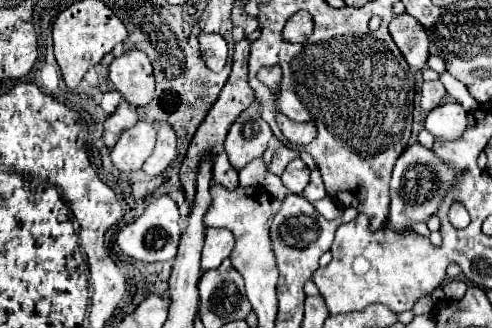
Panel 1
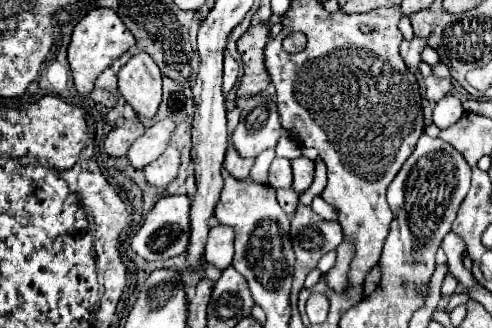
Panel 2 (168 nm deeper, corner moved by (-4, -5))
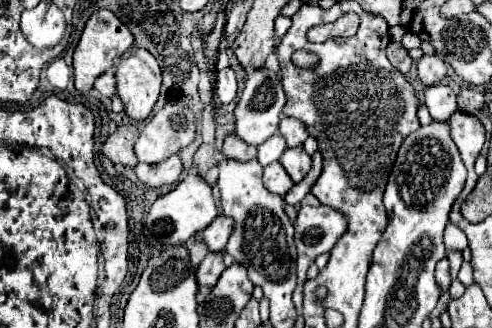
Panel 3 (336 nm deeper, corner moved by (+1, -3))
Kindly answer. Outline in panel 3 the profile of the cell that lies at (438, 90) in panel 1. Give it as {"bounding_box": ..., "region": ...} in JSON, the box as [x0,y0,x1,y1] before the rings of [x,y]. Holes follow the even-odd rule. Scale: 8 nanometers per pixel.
{"bounding_box":[417,54,447,86],"region":[[[423,54],[423,58],[417,64],[417,72],[419,72],[419,78],[425,86],[439,84],[441,80],[447,78],[447,66],[445,66],[441,54],[433,54],[433,56]]]}

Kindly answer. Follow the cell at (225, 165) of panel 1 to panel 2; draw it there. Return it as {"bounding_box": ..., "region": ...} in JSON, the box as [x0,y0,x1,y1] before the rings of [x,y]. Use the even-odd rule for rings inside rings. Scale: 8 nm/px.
{"bounding_box":[224,144,254,180],"region":[[[232,144],[226,150],[226,160],[224,160],[224,170],[228,170],[236,180],[248,178],[248,172],[252,168],[254,160],[252,158],[240,158],[238,152],[232,148]]]}

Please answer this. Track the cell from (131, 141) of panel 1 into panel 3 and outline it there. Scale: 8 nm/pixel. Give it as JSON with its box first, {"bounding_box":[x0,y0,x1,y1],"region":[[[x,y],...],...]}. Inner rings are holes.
{"bounding_box":[135,104,197,164],"region":[[[167,104],[143,126],[135,142],[137,160],[157,164],[171,154],[177,154],[195,140],[195,124],[197,118],[193,110],[179,104]]]}

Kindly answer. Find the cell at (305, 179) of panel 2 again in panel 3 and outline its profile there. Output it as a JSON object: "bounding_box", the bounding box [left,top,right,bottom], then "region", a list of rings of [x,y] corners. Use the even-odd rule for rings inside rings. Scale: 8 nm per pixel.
{"bounding_box":[279,146,311,182],"region":[[[293,146],[293,148],[285,148],[285,152],[281,154],[279,162],[285,166],[287,174],[293,178],[293,182],[301,182],[305,178],[305,174],[311,168],[311,156],[305,152],[303,146]]]}

